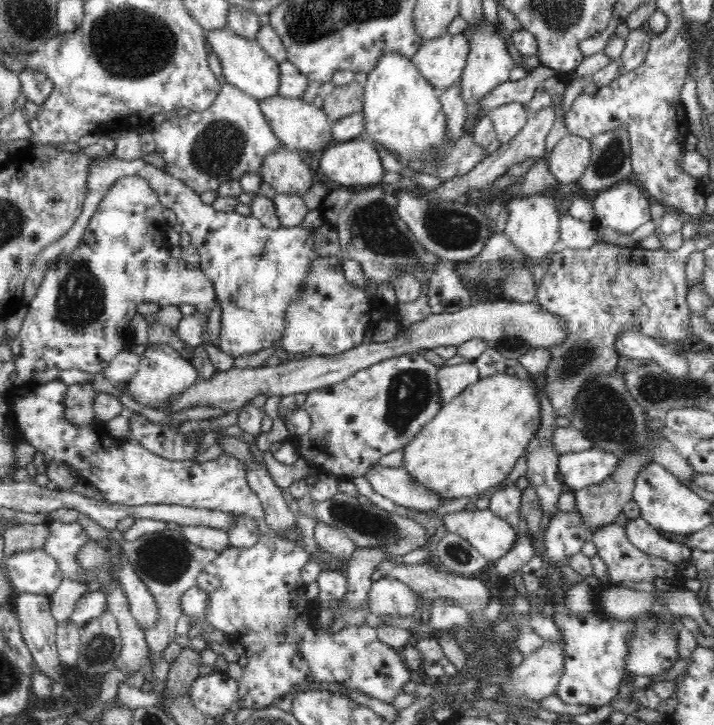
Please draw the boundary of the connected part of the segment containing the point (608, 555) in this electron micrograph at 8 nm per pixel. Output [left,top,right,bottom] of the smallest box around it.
[591,522,680,584]

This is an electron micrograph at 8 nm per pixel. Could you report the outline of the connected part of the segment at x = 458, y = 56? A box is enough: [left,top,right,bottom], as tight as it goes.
[412,33,469,92]

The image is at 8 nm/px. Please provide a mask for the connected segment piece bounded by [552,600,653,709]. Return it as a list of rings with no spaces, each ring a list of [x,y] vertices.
[[[562,600],[559,601],[557,607],[558,611],[556,613],[558,614],[552,618],[563,636],[564,674],[560,678],[560,686],[556,690],[556,695],[566,704],[584,704],[590,706],[592,709],[609,704],[612,698],[618,694],[618,690],[620,690],[620,686],[625,682],[628,672],[626,659],[629,653],[629,646],[627,645],[629,643],[629,634],[638,628],[638,624],[640,624],[640,620],[644,616],[649,616],[649,620],[652,620],[653,616],[648,614],[648,612],[644,612],[632,619],[620,621],[614,619],[612,615],[608,615],[608,613],[604,612],[604,608],[597,604],[592,612],[588,612],[588,614],[584,614],[583,616],[561,614],[569,613],[564,611],[565,607]]]

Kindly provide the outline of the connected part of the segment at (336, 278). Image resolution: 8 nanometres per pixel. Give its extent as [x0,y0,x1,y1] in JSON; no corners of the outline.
[281,256,397,357]

